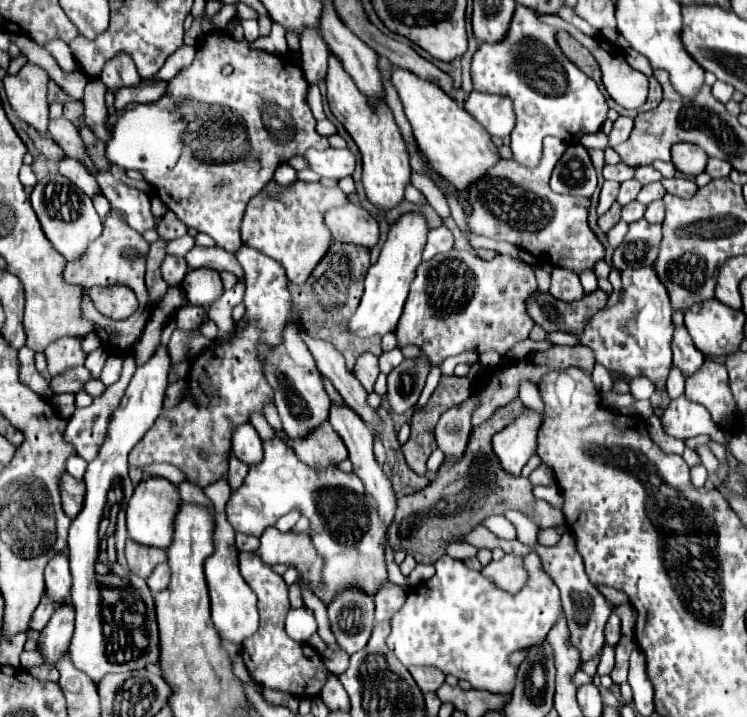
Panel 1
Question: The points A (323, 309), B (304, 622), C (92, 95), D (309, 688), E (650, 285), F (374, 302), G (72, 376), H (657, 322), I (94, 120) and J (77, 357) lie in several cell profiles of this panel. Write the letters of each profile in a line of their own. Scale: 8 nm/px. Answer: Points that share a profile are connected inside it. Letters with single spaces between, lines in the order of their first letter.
A
B
C I
D
E H
F
G
J

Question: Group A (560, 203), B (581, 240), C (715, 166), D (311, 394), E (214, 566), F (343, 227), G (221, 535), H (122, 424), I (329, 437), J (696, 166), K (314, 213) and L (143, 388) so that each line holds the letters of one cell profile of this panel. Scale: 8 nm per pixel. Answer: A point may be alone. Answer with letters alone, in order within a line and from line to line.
A B
C
D
E G
F
H L
I
J
K

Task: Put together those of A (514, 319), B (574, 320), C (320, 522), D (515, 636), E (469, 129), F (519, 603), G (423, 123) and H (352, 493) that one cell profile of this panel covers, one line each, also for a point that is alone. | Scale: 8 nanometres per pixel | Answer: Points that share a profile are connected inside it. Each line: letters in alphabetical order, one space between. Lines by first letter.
A
B
C H
D F
E G

